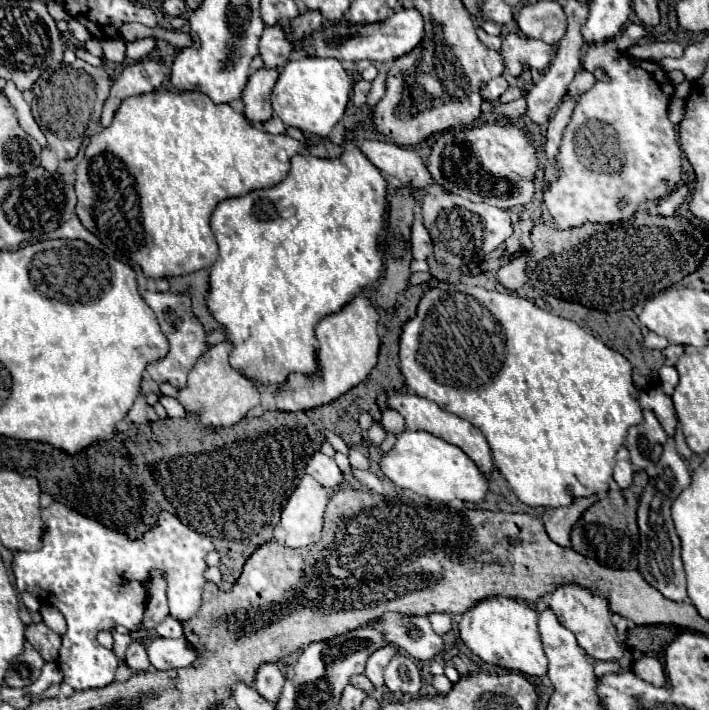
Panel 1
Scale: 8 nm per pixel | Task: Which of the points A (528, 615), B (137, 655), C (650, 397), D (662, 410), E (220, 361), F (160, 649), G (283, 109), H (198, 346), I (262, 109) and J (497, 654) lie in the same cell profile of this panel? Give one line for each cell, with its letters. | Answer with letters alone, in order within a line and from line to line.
A J
B
C D
E
F
G
H
I

